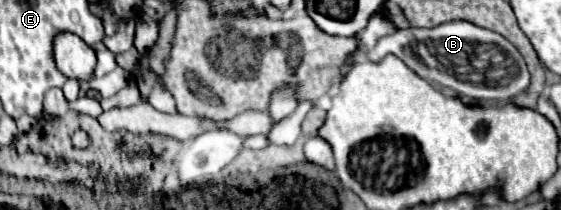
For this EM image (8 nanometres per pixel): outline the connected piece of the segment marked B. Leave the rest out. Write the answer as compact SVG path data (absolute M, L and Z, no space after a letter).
M450 21L432 29L400 29L382 37L368 59L380 63L386 55L402 59L418 77L448 87L454 93L478 101L506 101L528 91L530 73L520 51L502 35L470 21Z

